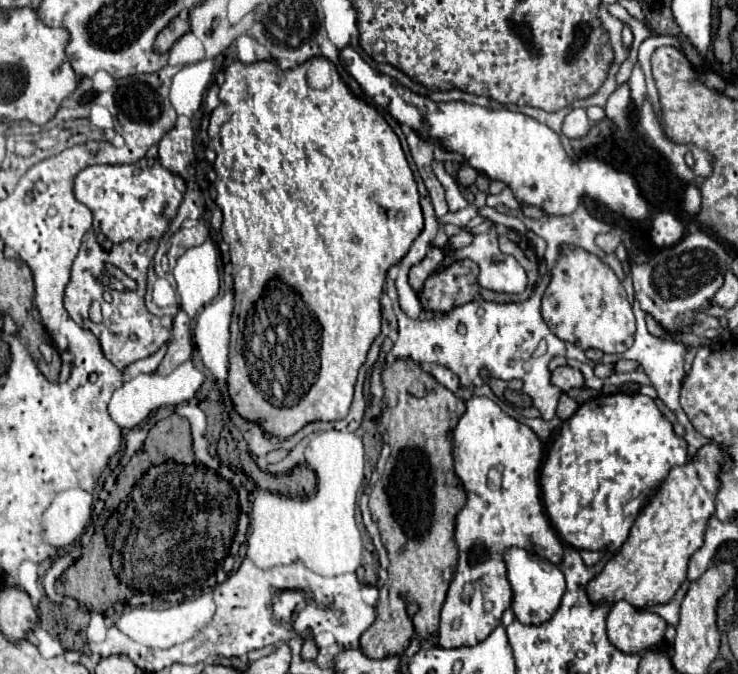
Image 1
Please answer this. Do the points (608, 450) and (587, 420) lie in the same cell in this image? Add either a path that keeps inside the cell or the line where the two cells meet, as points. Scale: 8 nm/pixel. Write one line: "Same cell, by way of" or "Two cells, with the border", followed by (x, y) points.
Same cell, by way of (614, 433)

